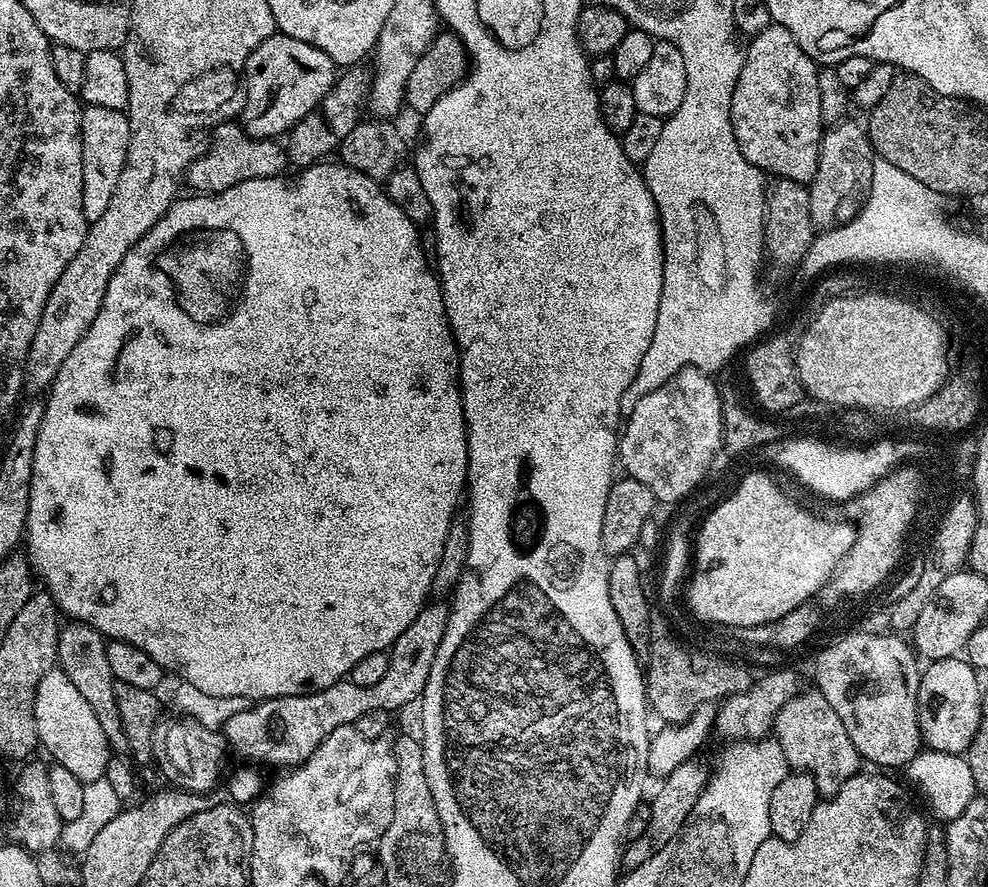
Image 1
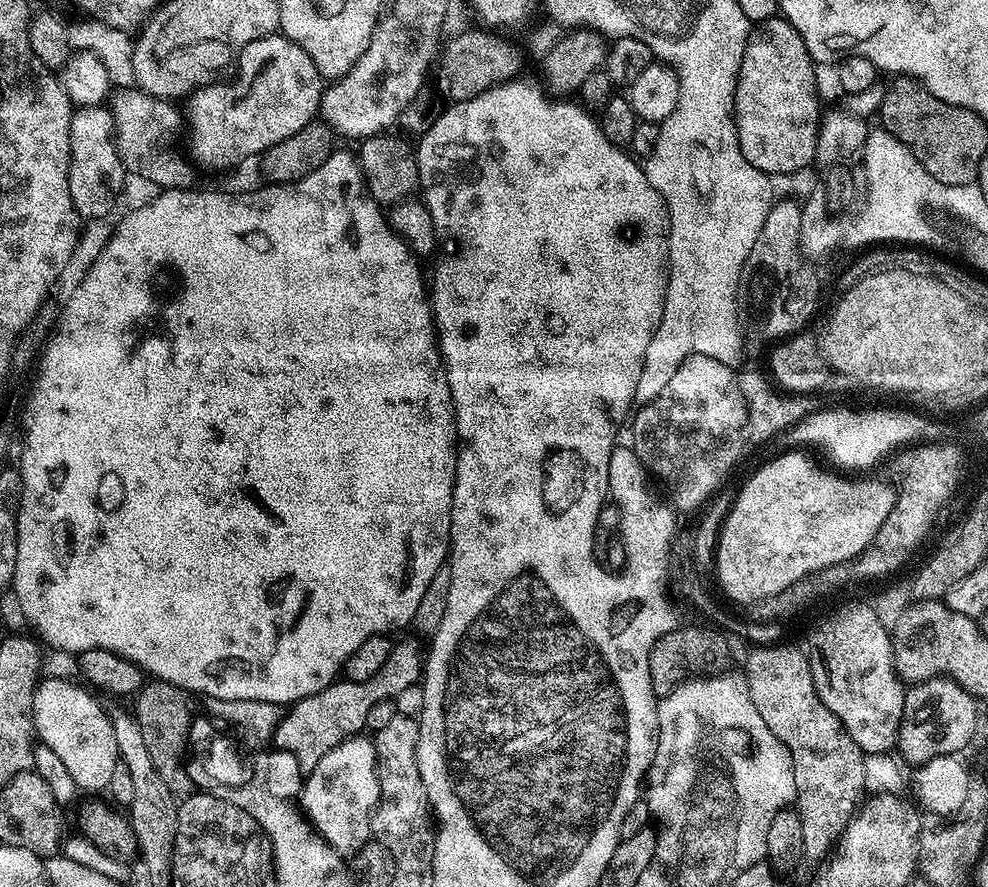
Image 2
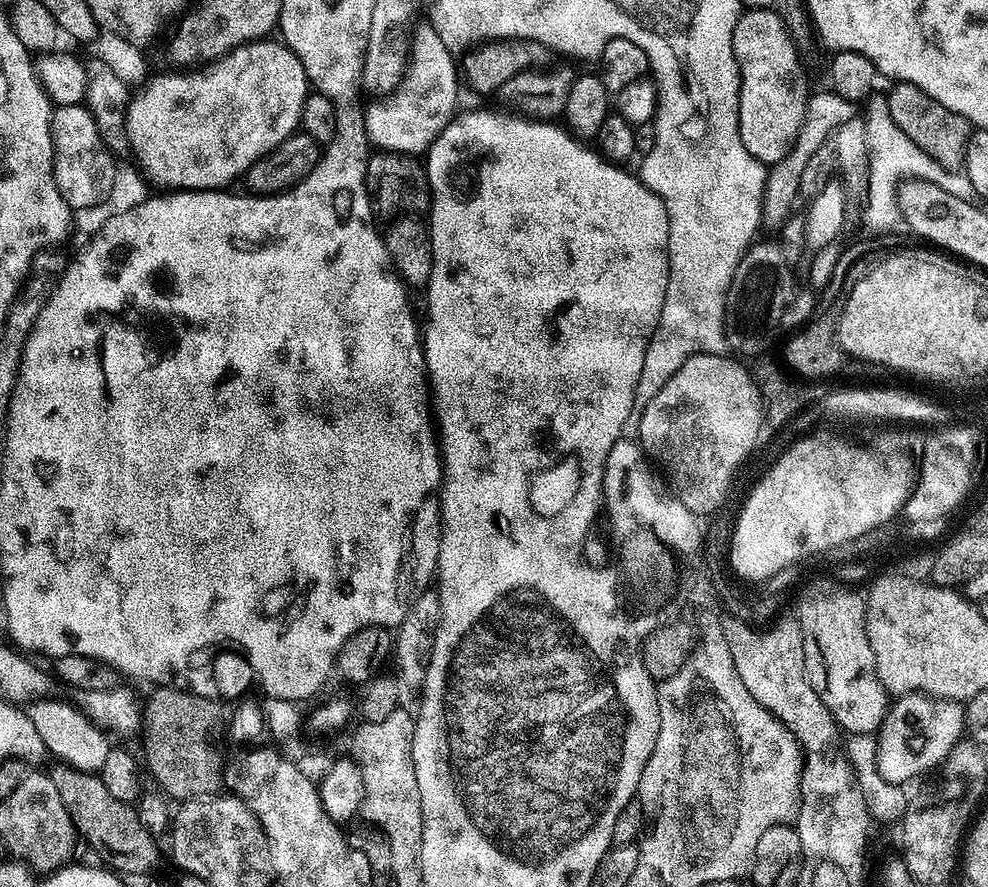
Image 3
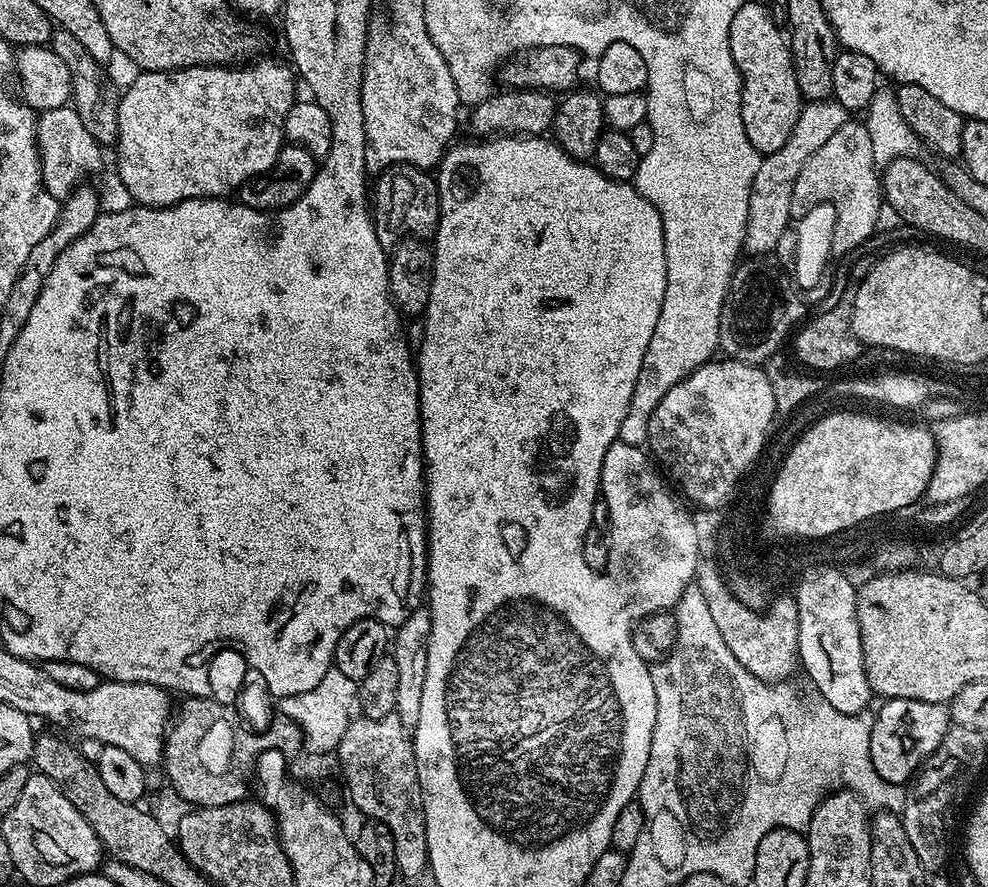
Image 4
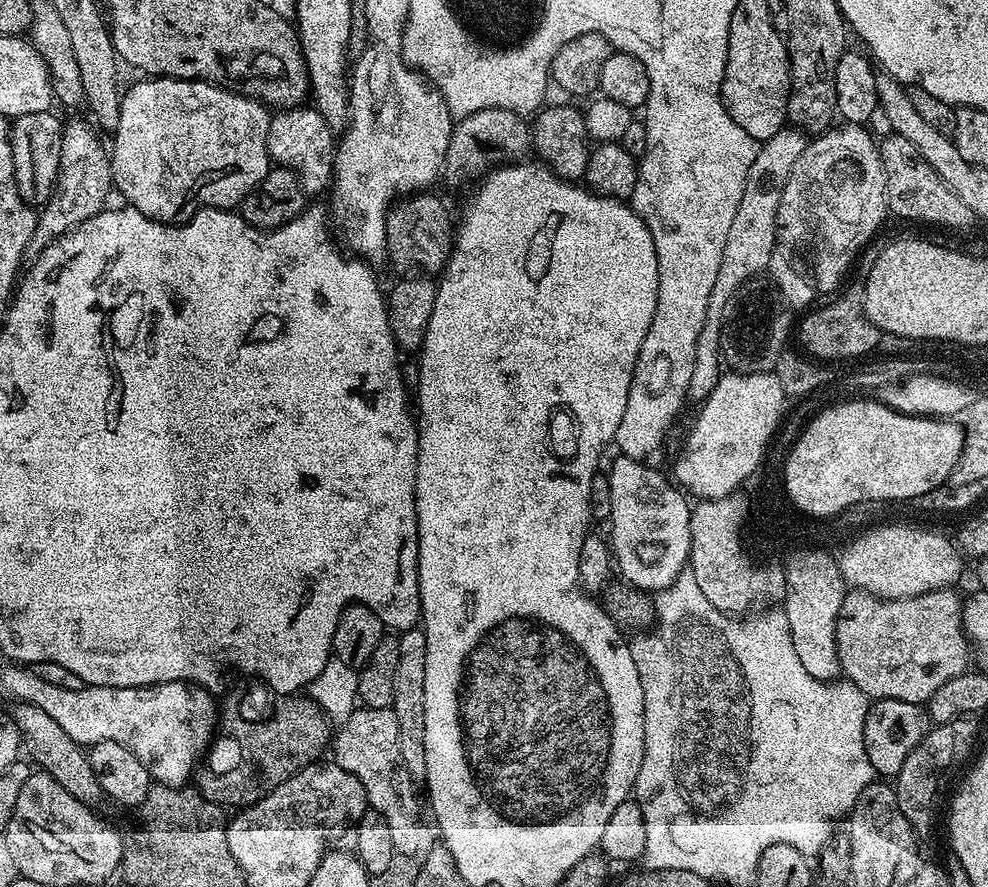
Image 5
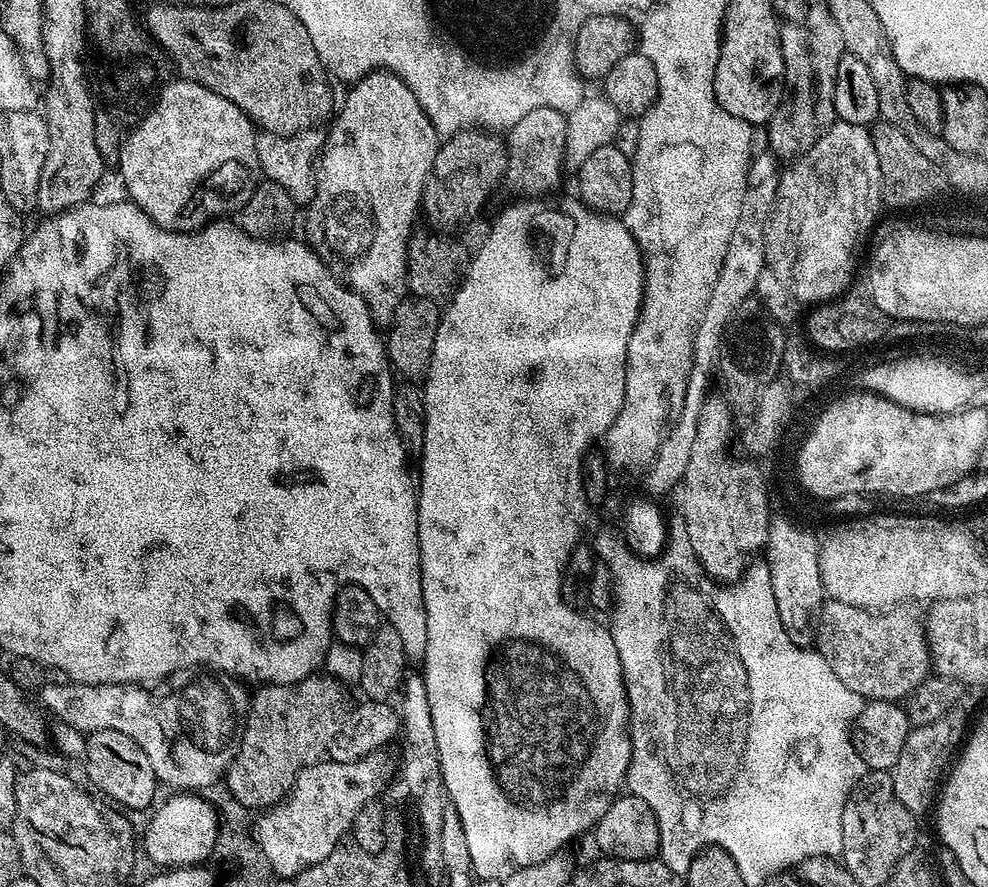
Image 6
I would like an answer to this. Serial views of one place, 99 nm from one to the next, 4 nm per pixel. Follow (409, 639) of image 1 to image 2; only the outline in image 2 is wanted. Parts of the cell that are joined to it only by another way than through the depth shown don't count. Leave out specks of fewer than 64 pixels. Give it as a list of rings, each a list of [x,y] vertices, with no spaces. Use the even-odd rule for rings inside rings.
[[[397,639],[390,650],[390,658],[386,658],[386,666],[382,666],[374,678],[366,678],[366,682],[340,678],[335,684],[326,686],[326,690],[318,690],[318,694],[310,694],[291,705],[271,732],[271,743],[292,754],[304,774],[312,772],[321,758],[334,750],[334,746],[365,731],[366,714],[370,714],[377,702],[395,701],[402,690],[417,687],[422,680],[425,659],[425,649],[420,649],[418,641]]]

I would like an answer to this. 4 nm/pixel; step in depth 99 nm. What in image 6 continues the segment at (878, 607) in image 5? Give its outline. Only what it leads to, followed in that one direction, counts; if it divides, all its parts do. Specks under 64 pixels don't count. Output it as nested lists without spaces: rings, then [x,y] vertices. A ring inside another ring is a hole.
[[[825,599],[818,609],[818,623],[814,628],[814,644],[820,657],[828,663],[830,670],[838,674],[842,686],[854,694],[863,696],[865,701],[899,701],[907,697],[930,672],[930,657],[919,627],[907,624],[904,620],[892,616],[896,614],[877,614],[867,608],[846,606],[846,602]]]

